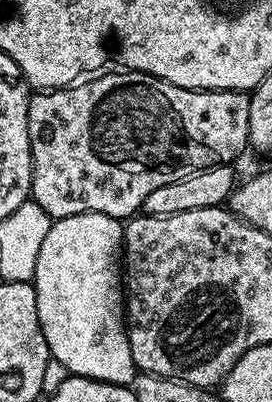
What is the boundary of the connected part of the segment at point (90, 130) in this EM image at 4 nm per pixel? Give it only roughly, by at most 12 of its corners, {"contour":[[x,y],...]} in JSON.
{"contour":[[111,69],[32,94],[30,198],[126,221],[249,147],[250,98]]}

